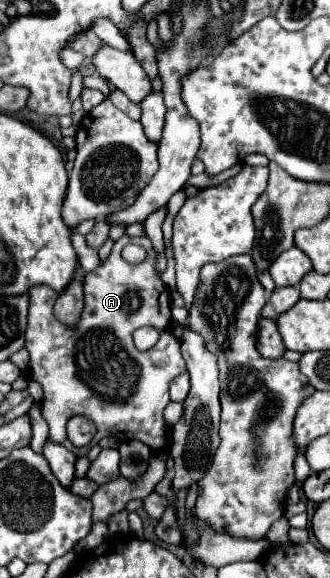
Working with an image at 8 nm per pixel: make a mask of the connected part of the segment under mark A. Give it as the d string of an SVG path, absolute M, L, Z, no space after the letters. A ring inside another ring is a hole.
M120 237L114 243L114 249L110 257L100 263L100 267L94 273L88 273L84 279L84 309L82 317L76 325L68 327L64 323L58 323L58 319L52 313L52 307L58 299L58 293L52 287L36 285L28 291L30 295L30 307L28 307L28 327L26 327L26 349L30 353L30 377L38 381L44 389L42 399L42 415L50 425L50 439L54 443L62 443L66 449L74 451L76 457L84 457L92 445L96 445L102 437L118 435L124 441L138 439L146 443L154 453L162 451L168 443L168 425L164 421L164 407L170 403L168 397L168 385L178 371L186 371L184 357L180 353L180 341L170 331L170 293L162 285L162 279L156 271L156 253L152 249L152 243L148 237ZM136 243L146 247L148 259L142 265L130 265L122 259L120 251L124 245ZM152 325L160 333L160 343L154 345L150 351L142 353L132 343L132 333L138 327ZM84 415L96 425L96 435L90 445L86 447L74 447L66 437L66 423L70 417Z

